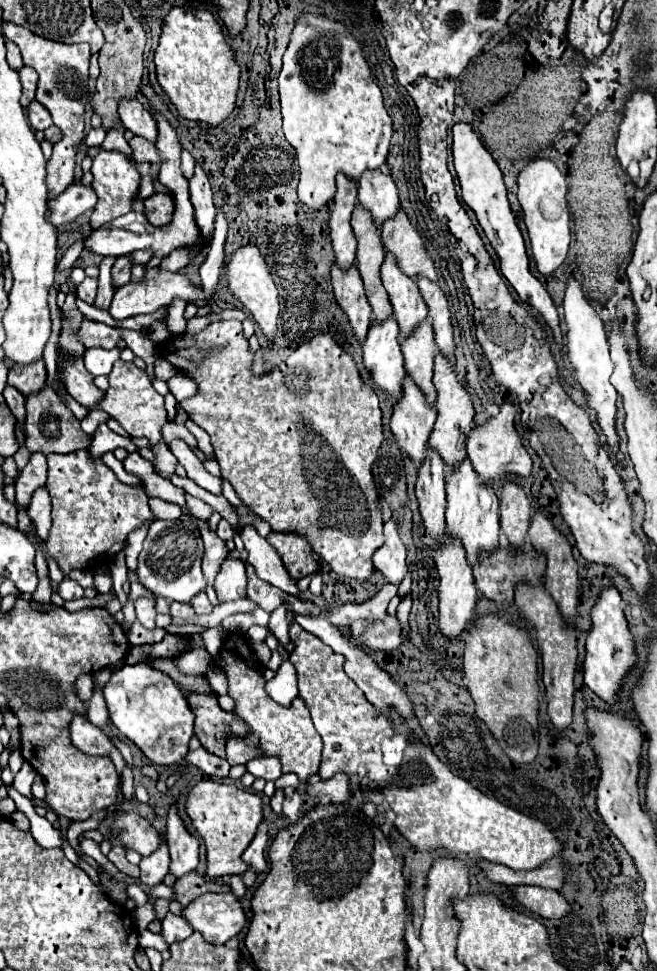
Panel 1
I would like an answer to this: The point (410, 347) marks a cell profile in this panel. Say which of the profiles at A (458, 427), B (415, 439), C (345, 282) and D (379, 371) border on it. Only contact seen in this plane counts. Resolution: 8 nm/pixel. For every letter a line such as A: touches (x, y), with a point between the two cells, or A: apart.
A: touches (432, 377)
B: touches (421, 391)
C: apart
D: touches (403, 358)

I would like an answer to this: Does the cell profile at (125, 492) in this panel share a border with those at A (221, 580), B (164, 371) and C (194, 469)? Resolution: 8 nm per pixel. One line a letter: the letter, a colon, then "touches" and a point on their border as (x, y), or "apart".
A: apart
B: apart
C: apart

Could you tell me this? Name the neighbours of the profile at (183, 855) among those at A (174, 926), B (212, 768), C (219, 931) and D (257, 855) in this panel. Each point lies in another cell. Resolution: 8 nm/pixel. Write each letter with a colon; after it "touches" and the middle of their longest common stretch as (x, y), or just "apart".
A: apart
B: apart
C: apart
D: apart

